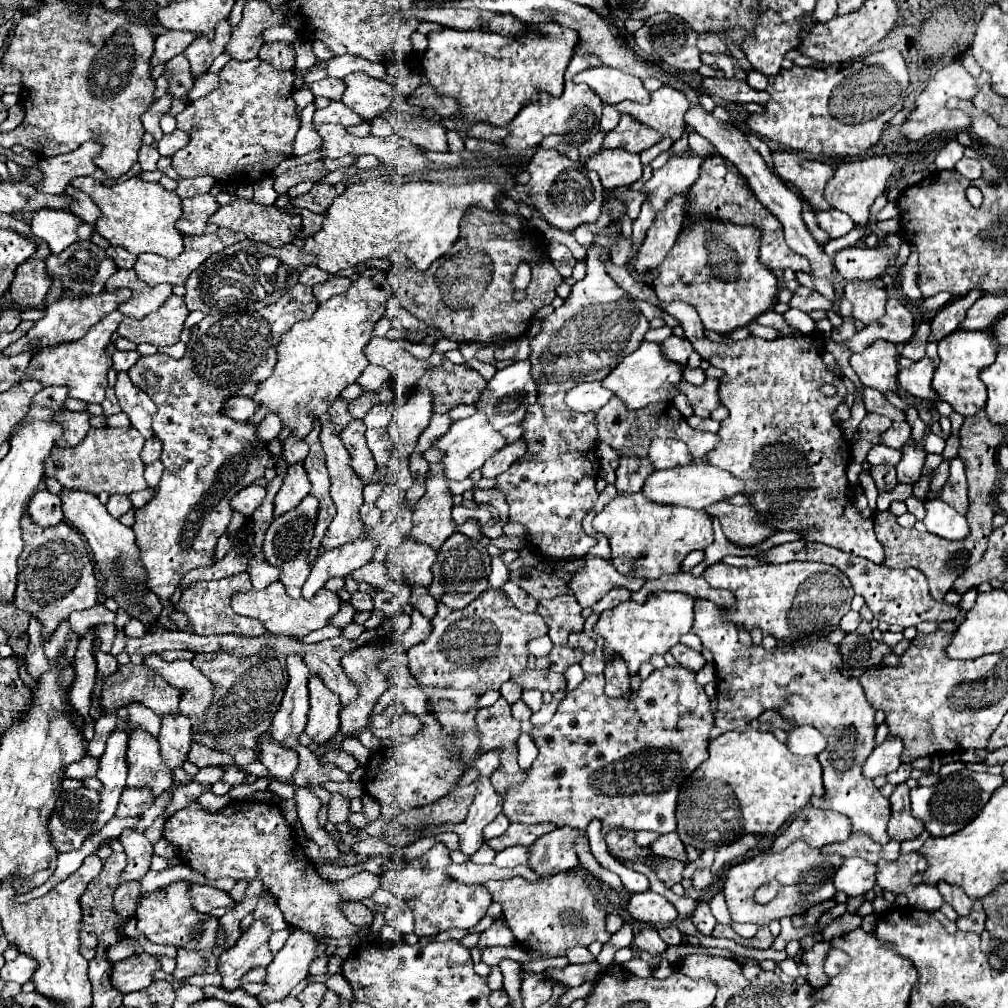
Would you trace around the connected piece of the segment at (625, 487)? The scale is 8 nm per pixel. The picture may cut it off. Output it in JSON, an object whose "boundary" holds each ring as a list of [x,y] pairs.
{"boundary":[[[620,455],[616,469],[616,487],[626,493],[640,491],[644,481],[654,473],[652,461],[648,457],[640,459],[640,455]]]}

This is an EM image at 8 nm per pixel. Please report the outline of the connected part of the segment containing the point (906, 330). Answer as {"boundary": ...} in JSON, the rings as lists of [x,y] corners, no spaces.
{"boundary":[[[888,297],[884,317],[880,317],[876,323],[864,327],[860,333],[848,339],[846,347],[852,353],[860,353],[876,339],[892,341],[898,345],[898,343],[906,343],[908,339],[912,339],[912,335],[914,335],[912,311],[898,297]]]}

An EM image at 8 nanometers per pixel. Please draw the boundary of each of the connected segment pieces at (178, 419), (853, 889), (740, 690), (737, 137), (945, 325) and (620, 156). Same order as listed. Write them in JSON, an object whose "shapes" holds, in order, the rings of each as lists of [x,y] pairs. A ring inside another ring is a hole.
{"shapes":[[[[298,283],[298,285],[294,285],[278,303],[268,305],[268,307],[264,307],[264,309],[260,309],[260,311],[252,311],[252,313],[250,313],[250,311],[242,311],[242,313],[232,313],[232,315],[222,315],[222,317],[206,315],[198,325],[192,327],[192,337],[190,337],[188,345],[186,345],[186,355],[184,355],[182,359],[172,359],[172,357],[168,357],[168,355],[164,355],[164,353],[146,355],[146,357],[140,357],[138,363],[128,371],[132,383],[134,383],[136,387],[140,387],[140,389],[156,403],[156,407],[158,407],[156,415],[152,417],[152,429],[154,429],[154,435],[162,441],[162,457],[160,457],[160,459],[162,459],[162,463],[164,463],[164,473],[162,473],[162,479],[160,479],[160,483],[158,483],[158,487],[156,487],[156,497],[154,497],[150,503],[146,503],[142,509],[136,509],[136,523],[134,523],[134,527],[132,527],[132,529],[134,529],[134,535],[136,535],[136,543],[138,543],[138,547],[140,547],[140,559],[142,559],[146,571],[148,571],[148,587],[150,587],[150,591],[154,591],[158,597],[162,597],[162,599],[172,597],[174,589],[178,587],[178,581],[180,581],[182,575],[188,573],[190,569],[202,567],[202,565],[212,565],[212,563],[214,563],[212,557],[214,557],[216,541],[218,541],[220,535],[226,533],[226,527],[230,525],[230,519],[232,519],[232,507],[230,507],[232,495],[236,495],[236,491],[240,491],[240,487],[248,487],[248,485],[252,485],[256,479],[262,479],[266,467],[272,463],[272,455],[270,455],[266,443],[258,439],[258,425],[248,423],[248,421],[234,421],[234,419],[228,419],[226,415],[222,415],[222,407],[224,407],[224,403],[226,403],[232,395],[236,395],[236,391],[238,391],[242,385],[246,385],[246,383],[260,383],[260,381],[268,379],[268,375],[272,375],[272,367],[276,365],[276,347],[280,345],[280,335],[284,335],[284,331],[290,331],[294,323],[304,321],[304,319],[310,319],[310,317],[314,315],[316,309],[318,309],[318,301],[316,301],[316,297],[312,295],[312,287]],[[144,369],[152,369],[152,371],[160,377],[160,383],[158,383],[156,387],[148,387],[148,385],[144,383],[144,379],[142,379],[142,371],[144,371]]],[[[848,857],[834,875],[834,885],[838,891],[844,891],[848,897],[864,895],[876,883],[876,865],[866,859]]],[[[696,599],[692,633],[714,653],[718,699],[718,709],[714,713],[716,727],[722,731],[740,731],[766,709],[776,709],[798,725],[816,727],[828,741],[826,751],[818,755],[826,793],[820,801],[812,801],[812,805],[846,815],[852,821],[852,831],[864,831],[874,841],[886,843],[890,839],[886,833],[890,801],[880,795],[872,779],[862,775],[862,763],[874,749],[876,709],[868,703],[860,679],[842,673],[838,645],[830,643],[828,637],[818,637],[796,647],[774,647],[774,651],[766,651],[756,643],[742,645],[736,625],[728,623],[724,619],[724,609],[708,599]]],[[[692,105],[690,111],[686,113],[686,123],[696,129],[702,137],[706,137],[720,155],[724,155],[730,163],[734,163],[738,167],[738,171],[748,179],[752,191],[756,193],[756,197],[762,201],[764,207],[768,207],[782,223],[784,227],[784,235],[786,235],[786,243],[800,255],[804,255],[810,263],[812,263],[812,277],[832,277],[834,273],[834,265],[832,265],[832,259],[824,253],[822,245],[818,245],[812,235],[808,233],[804,221],[802,221],[802,199],[792,191],[788,189],[770,169],[768,165],[764,163],[762,155],[758,151],[754,151],[748,143],[746,143],[746,135],[742,131],[738,131],[734,125],[726,123],[726,121],[718,121],[714,119],[712,113],[708,113],[702,105]]],[[[972,289],[966,297],[954,299],[950,301],[944,309],[938,311],[938,315],[932,319],[932,333],[930,333],[930,341],[940,341],[946,335],[954,333],[956,329],[960,329],[960,323],[964,321],[966,311],[974,305],[974,301],[978,301],[984,295],[984,291],[980,289]]],[[[600,149],[584,159],[584,165],[600,175],[606,189],[632,185],[642,177],[640,155],[632,155],[624,149]]]]}

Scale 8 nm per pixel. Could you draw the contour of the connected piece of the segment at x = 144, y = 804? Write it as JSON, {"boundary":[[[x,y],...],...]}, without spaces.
{"boundary":[[[126,787],[122,791],[116,815],[118,817],[142,815],[152,803],[154,803],[154,795],[152,791],[148,791],[148,787]]]}

